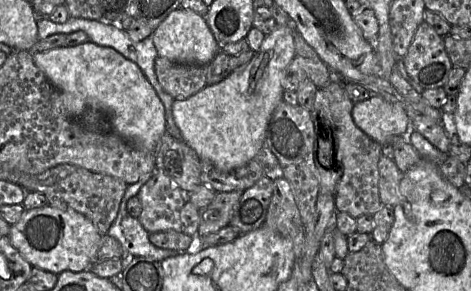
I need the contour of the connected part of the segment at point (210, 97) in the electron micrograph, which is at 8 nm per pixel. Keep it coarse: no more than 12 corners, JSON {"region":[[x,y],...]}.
{"region":[[276,27],[245,67],[172,114],[221,172],[253,160],[295,56]]}

